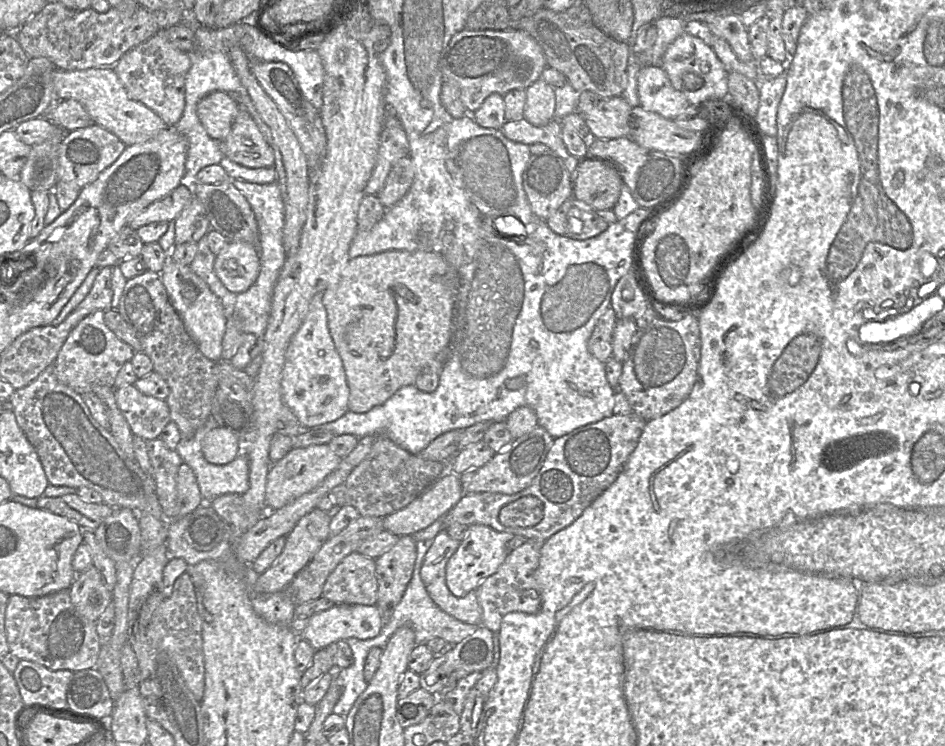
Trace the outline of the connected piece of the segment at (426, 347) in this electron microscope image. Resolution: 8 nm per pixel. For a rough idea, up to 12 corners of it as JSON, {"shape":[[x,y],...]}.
{"shape":[[437,249],[350,258],[323,293],[368,412],[452,351],[460,276]]}

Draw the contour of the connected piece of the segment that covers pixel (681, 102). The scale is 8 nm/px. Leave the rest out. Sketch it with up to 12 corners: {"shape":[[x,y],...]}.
{"shape":[[660,66],[637,74],[639,106],[674,120],[690,105]]}

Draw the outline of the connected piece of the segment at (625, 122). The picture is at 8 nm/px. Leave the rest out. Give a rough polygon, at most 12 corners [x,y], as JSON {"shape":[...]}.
{"shape":[[620,96],[580,114],[598,139],[631,138],[632,107]]}

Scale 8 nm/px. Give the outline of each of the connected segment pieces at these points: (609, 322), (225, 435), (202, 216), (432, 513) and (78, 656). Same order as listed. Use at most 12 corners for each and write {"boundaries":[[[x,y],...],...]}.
{"boundaries":[[[608,308],[588,340],[588,351],[602,363],[612,357],[617,317]],[[218,426],[202,438],[209,463],[228,464],[239,454],[238,438]],[[196,196],[174,223],[177,245],[198,242],[210,230]],[[449,470],[383,529],[413,536],[445,516],[462,496]],[[69,589],[9,595],[9,651],[50,670],[94,668],[96,622]]]}

